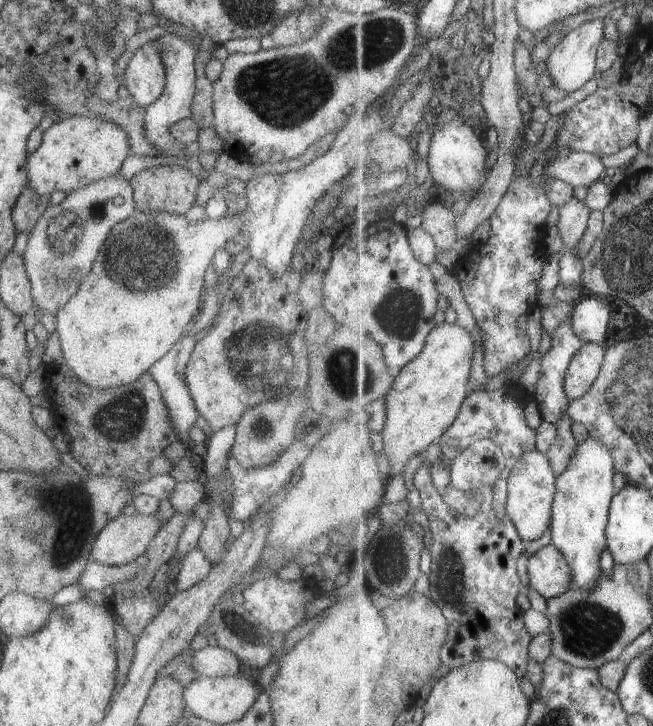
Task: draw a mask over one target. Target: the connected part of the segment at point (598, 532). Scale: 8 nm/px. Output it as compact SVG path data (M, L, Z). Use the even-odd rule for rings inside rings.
M589 436L577 448L569 468L557 478L551 544L567 557L572 570L571 589L574 591L590 589L601 579L601 554L604 548L608 548L606 529L610 519L610 505L616 496L613 486L615 474L611 450L601 440Z

